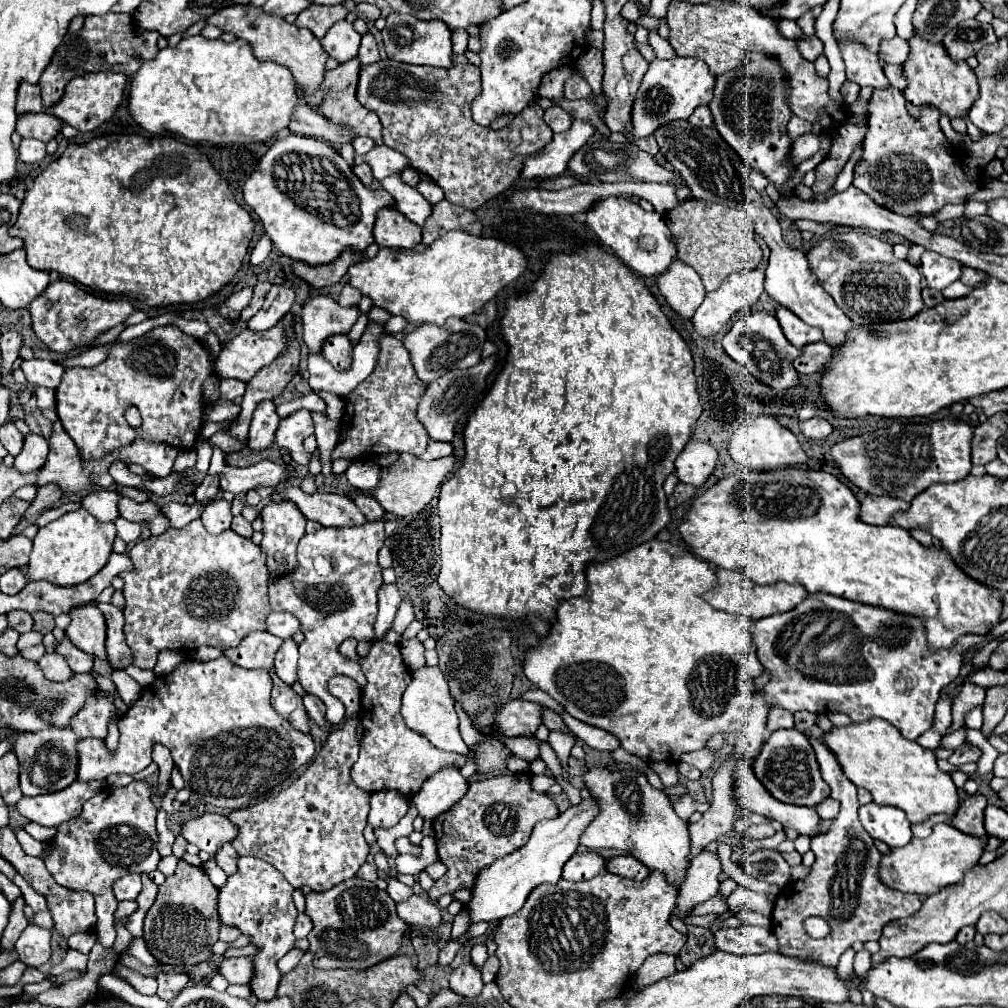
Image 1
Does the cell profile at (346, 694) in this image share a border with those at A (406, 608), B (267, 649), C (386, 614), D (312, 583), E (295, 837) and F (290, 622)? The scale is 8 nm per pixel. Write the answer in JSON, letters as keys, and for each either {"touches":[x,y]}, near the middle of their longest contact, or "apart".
{"A":"apart","B":"apart","C":"apart","D":{"touches":[338,698]},"E":{"touches":[346,720]},"F":"apart"}

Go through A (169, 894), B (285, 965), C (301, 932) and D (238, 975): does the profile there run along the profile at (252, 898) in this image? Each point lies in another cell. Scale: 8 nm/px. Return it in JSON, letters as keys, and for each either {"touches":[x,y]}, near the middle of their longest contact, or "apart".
{"A":{"touches":[217,908]},"B":{"touches":[280,959]},"C":{"touches":[293,927]},"D":{"touches":[253,970]}}

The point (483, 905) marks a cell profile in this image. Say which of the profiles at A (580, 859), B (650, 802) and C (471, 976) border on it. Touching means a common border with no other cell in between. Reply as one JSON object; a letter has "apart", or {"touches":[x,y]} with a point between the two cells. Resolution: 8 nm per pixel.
{"A":{"touches":[564,864]},"B":{"touches":[591,820]},"C":"apart"}

